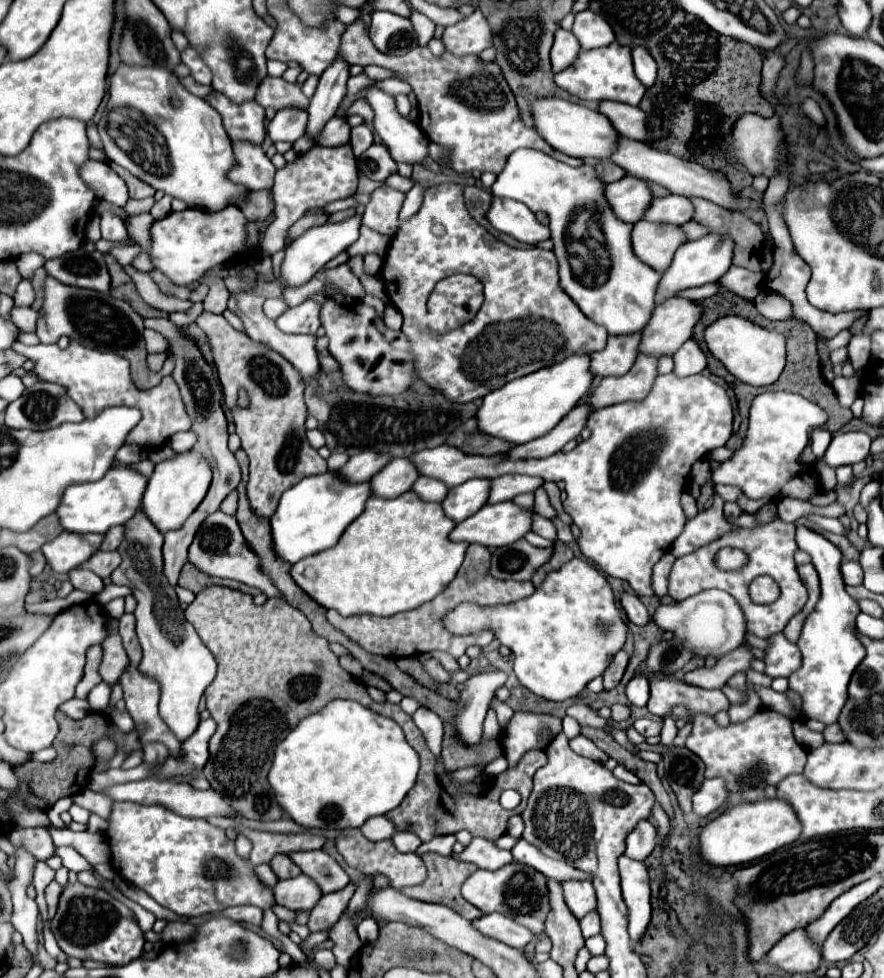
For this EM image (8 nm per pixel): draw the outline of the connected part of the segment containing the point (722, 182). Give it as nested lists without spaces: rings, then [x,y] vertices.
[[[620,139],[618,143],[618,149],[616,153],[612,155],[612,161],[616,165],[620,165],[622,169],[626,169],[628,173],[632,173],[634,177],[646,177],[650,181],[656,181],[660,185],[664,185],[666,189],[670,189],[672,193],[676,195],[686,195],[686,197],[702,197],[702,199],[708,199],[720,207],[726,207],[726,209],[734,209],[734,211],[744,211],[744,209],[762,209],[764,205],[762,203],[756,203],[756,201],[746,201],[746,199],[740,199],[736,195],[732,195],[732,189],[730,189],[730,183],[728,179],[720,173],[720,171],[710,171],[710,169],[704,169],[702,165],[698,163],[692,163],[692,161],[686,161],[686,159],[678,159],[670,153],[662,153],[662,151],[656,151],[652,147],[648,147],[646,143],[642,141],[634,141],[634,139]]]

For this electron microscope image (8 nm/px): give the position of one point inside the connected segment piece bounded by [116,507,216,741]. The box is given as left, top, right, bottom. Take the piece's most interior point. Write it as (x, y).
(173, 653)

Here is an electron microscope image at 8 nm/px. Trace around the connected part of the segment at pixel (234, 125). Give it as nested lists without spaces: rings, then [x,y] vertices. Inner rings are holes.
[[[212,93],[206,101],[222,115],[224,129],[230,139],[242,139],[260,145],[266,137],[264,129],[264,109],[256,101],[242,101],[242,105],[234,105],[222,93]]]

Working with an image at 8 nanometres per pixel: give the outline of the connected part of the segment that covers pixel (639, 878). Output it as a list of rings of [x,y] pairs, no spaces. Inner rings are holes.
[[[626,855],[618,859],[620,879],[622,879],[622,897],[630,909],[628,917],[628,933],[632,941],[638,941],[650,921],[650,879],[646,865],[642,861],[634,861]]]

